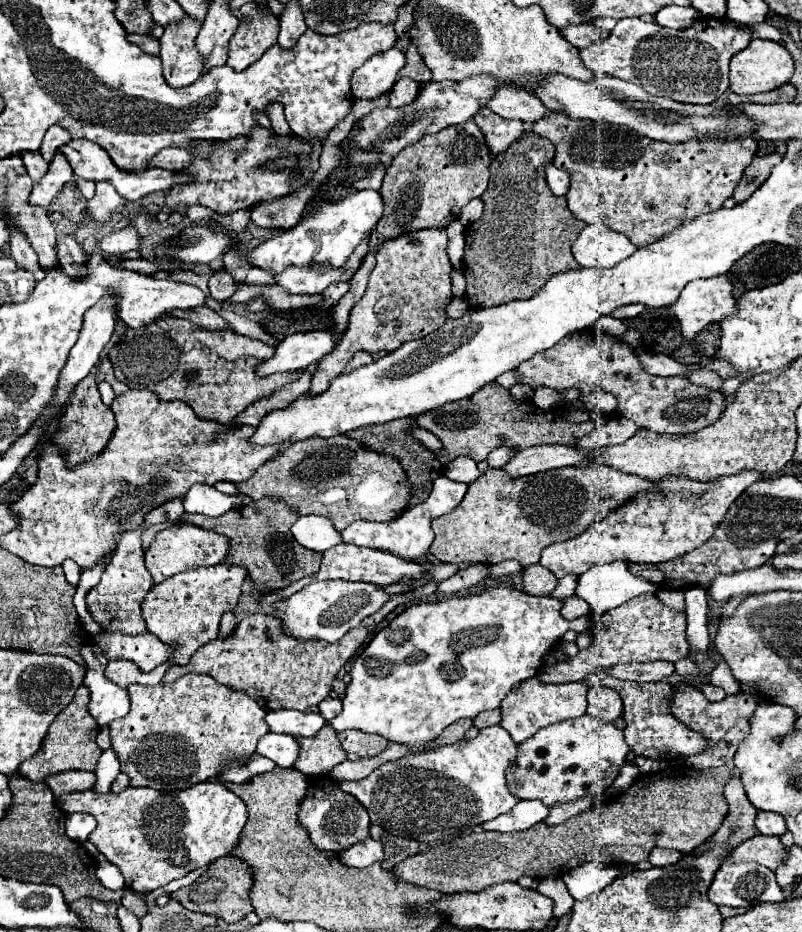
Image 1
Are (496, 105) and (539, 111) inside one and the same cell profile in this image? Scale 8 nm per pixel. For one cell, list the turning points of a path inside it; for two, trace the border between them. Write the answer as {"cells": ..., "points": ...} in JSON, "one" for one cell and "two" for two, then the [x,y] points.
{"cells":"one","points":[[518,107]]}

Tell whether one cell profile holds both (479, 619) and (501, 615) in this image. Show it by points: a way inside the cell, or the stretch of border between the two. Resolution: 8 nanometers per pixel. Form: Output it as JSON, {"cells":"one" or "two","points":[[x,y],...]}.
{"cells":"one","points":[[500,616]]}

